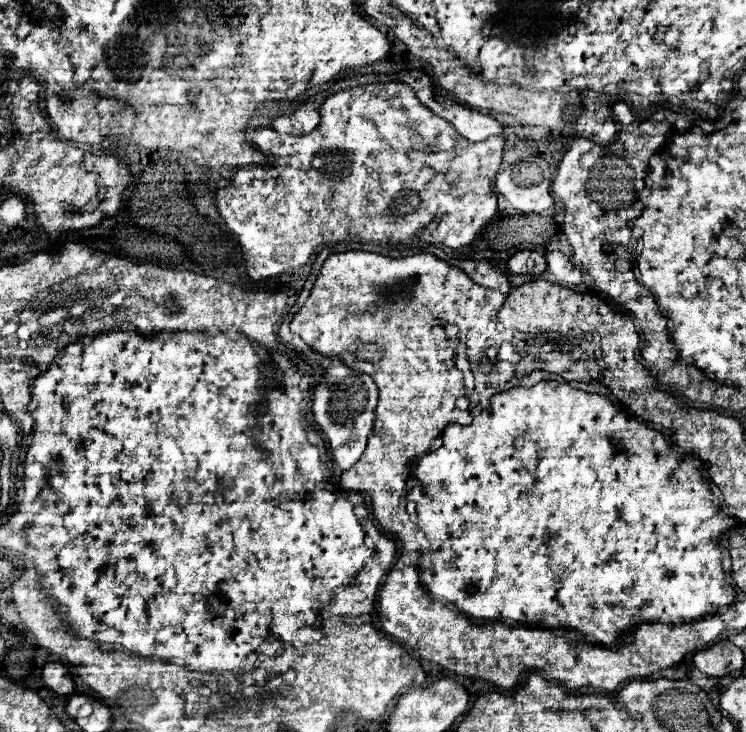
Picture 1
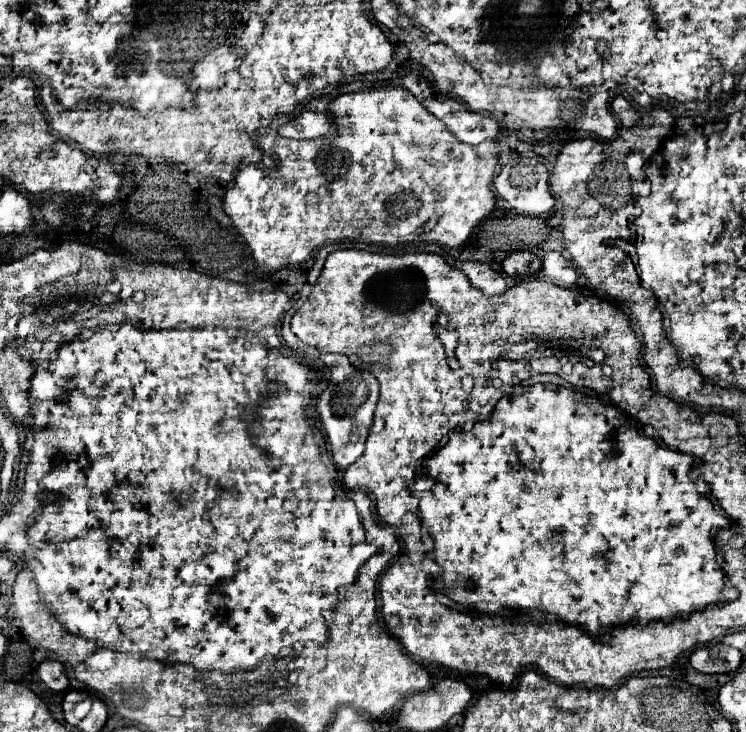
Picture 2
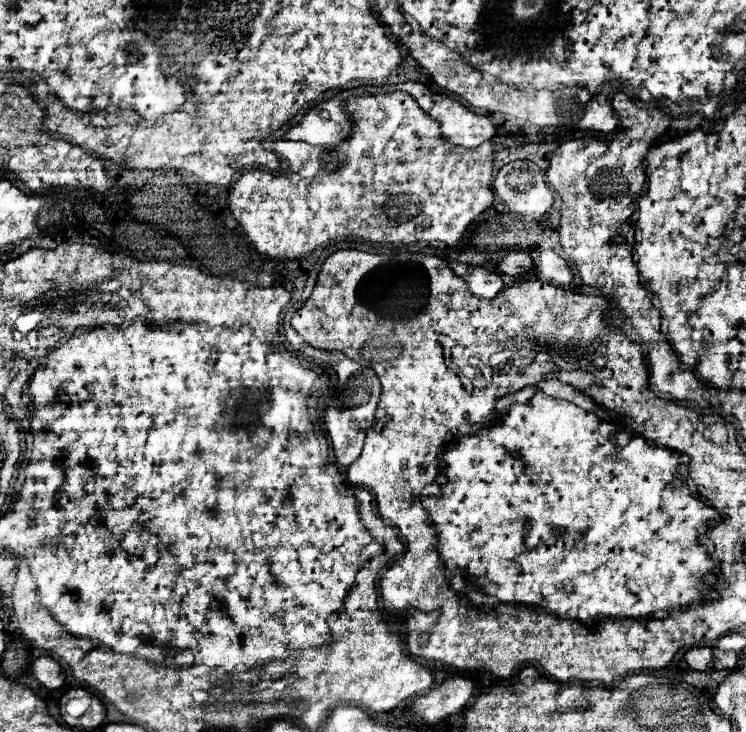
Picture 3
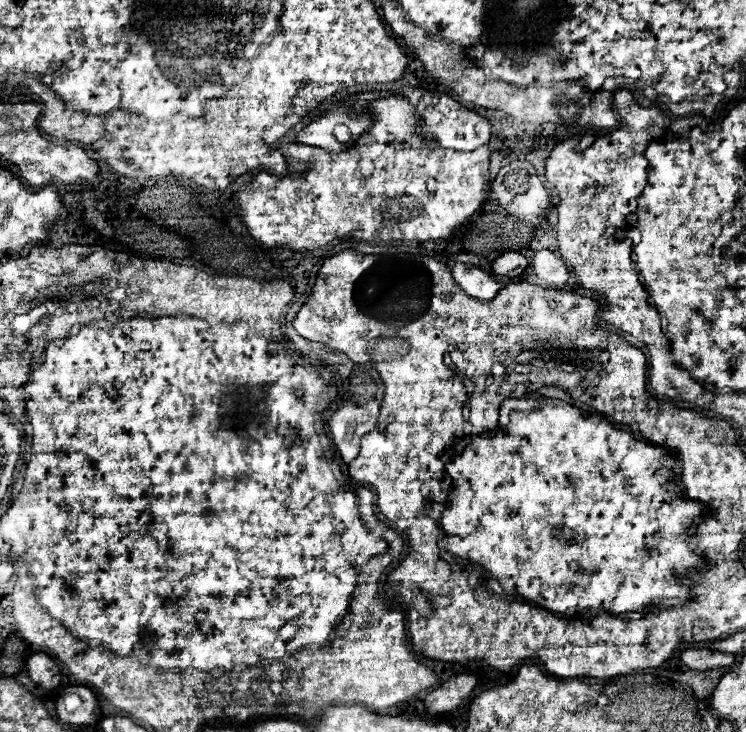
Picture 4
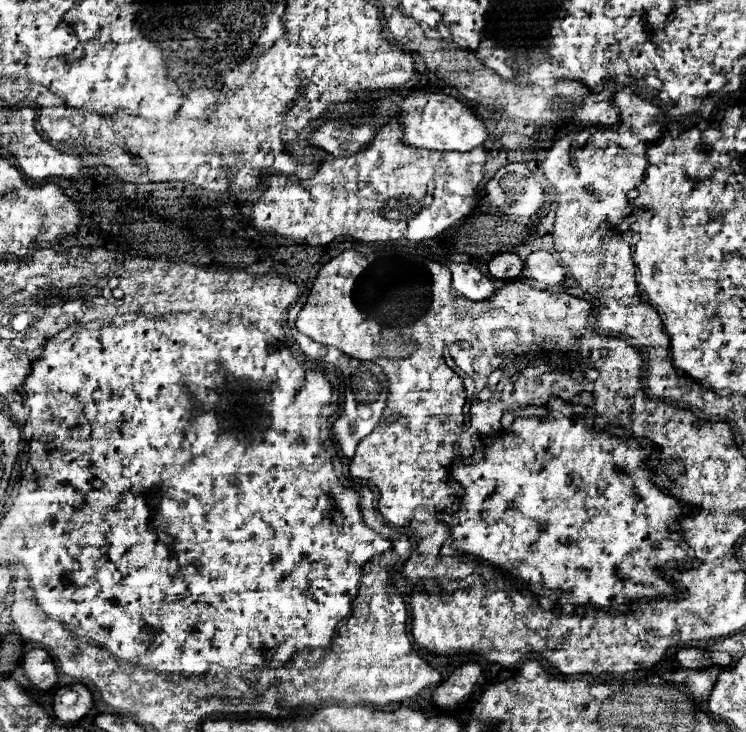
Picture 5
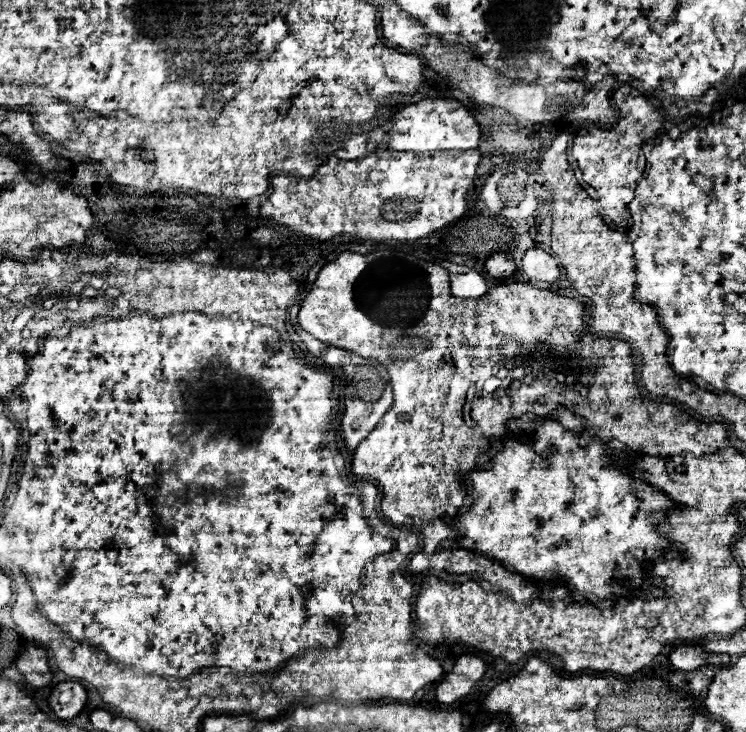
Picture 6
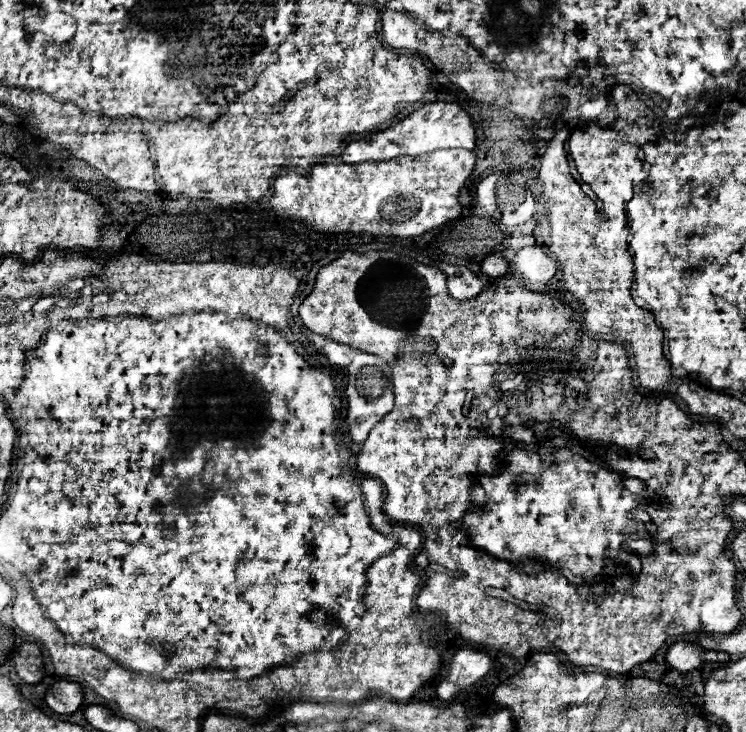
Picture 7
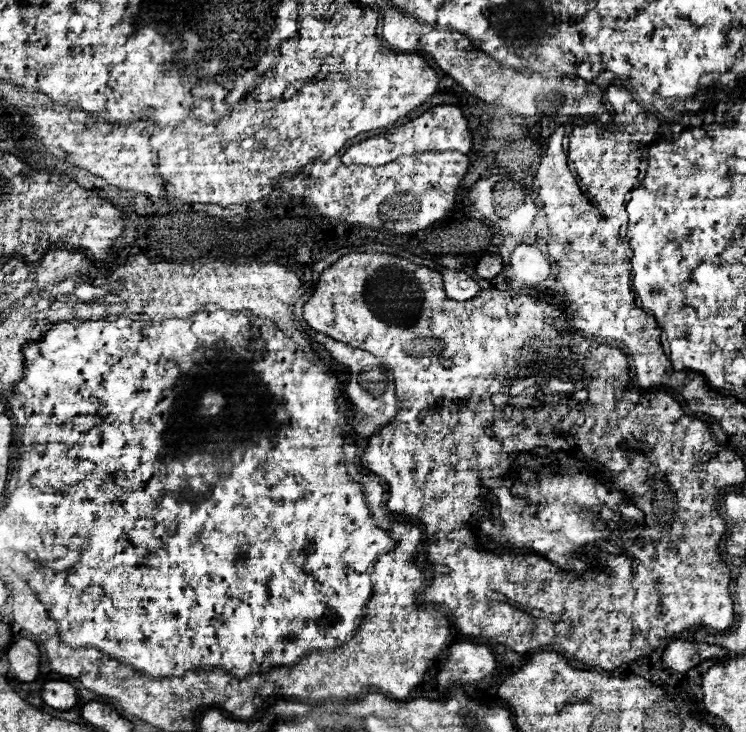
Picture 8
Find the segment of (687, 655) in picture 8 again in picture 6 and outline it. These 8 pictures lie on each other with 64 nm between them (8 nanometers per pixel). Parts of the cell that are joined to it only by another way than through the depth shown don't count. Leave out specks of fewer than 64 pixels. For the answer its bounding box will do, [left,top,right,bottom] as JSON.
[670,646,730,670]

